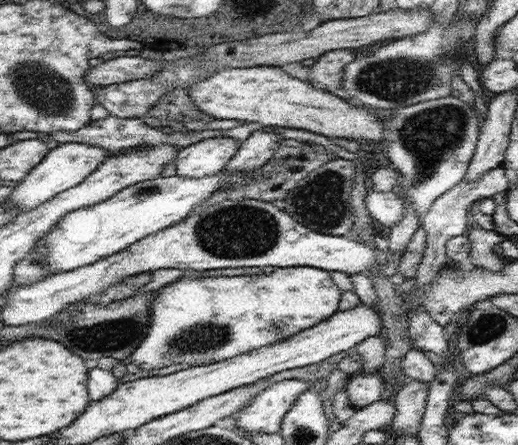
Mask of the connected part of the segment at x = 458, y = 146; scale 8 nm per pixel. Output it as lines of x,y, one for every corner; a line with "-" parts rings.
447,95
397,108
387,123
388,156
400,173
400,189
413,203
419,224
433,202
465,178
483,121
470,104

